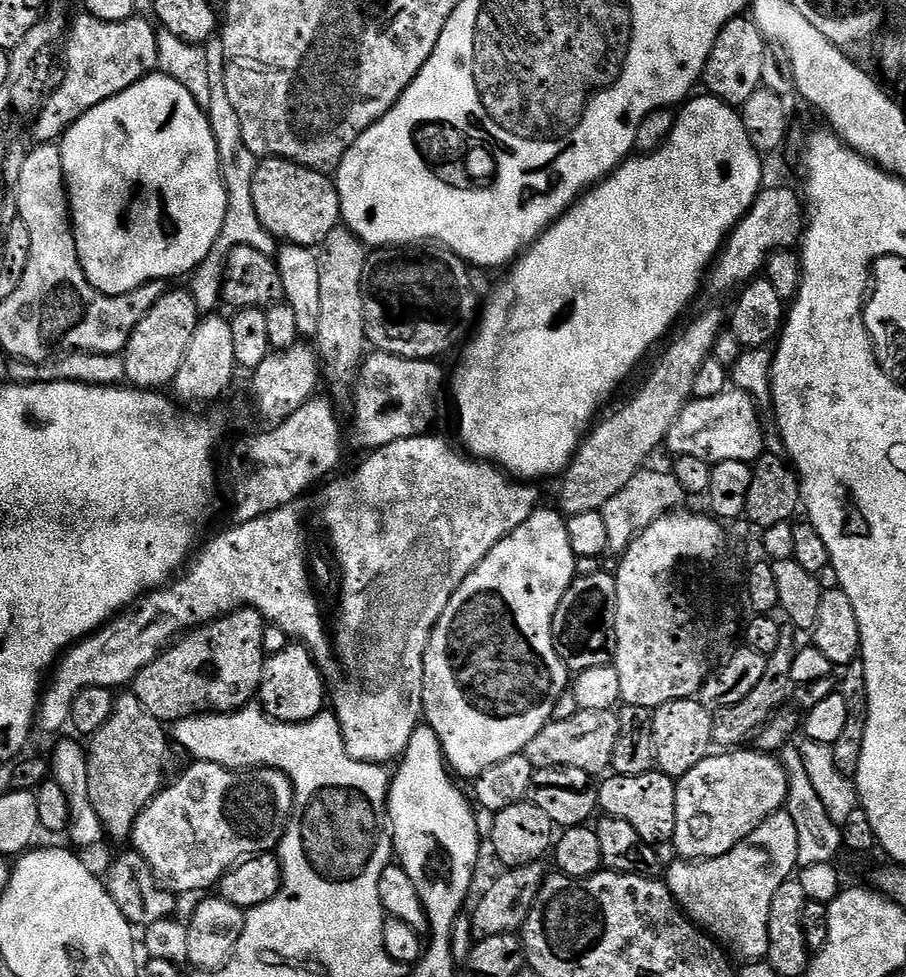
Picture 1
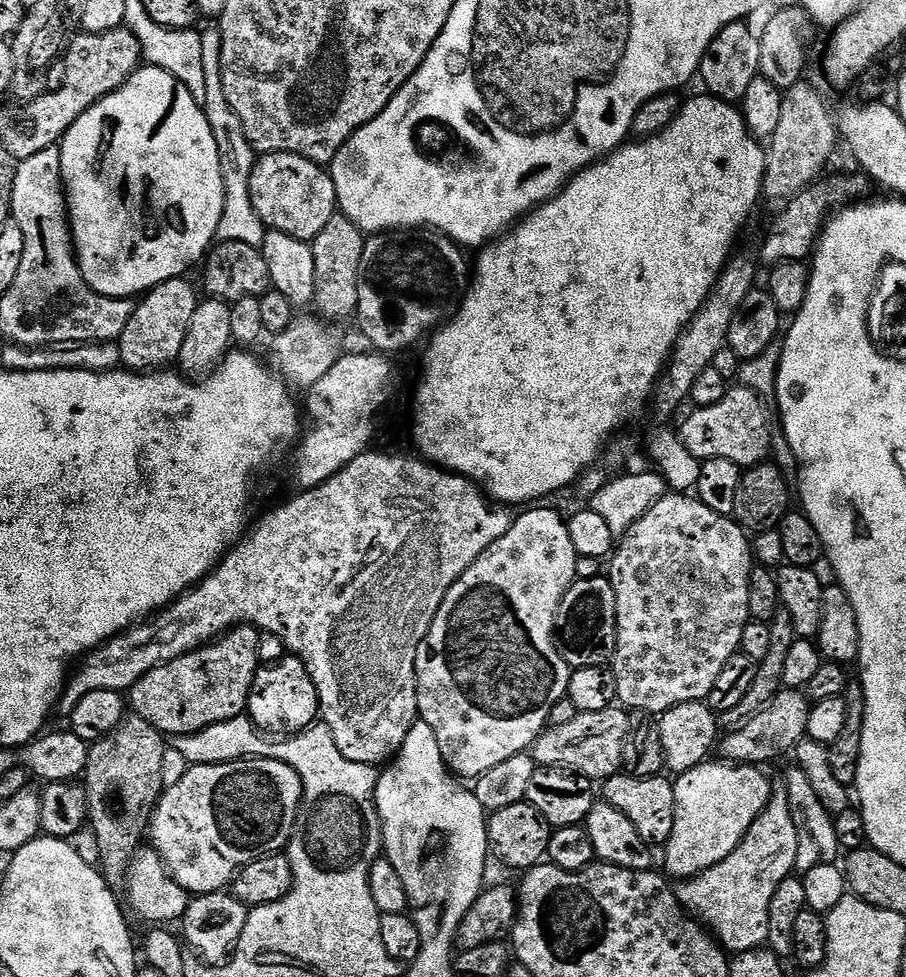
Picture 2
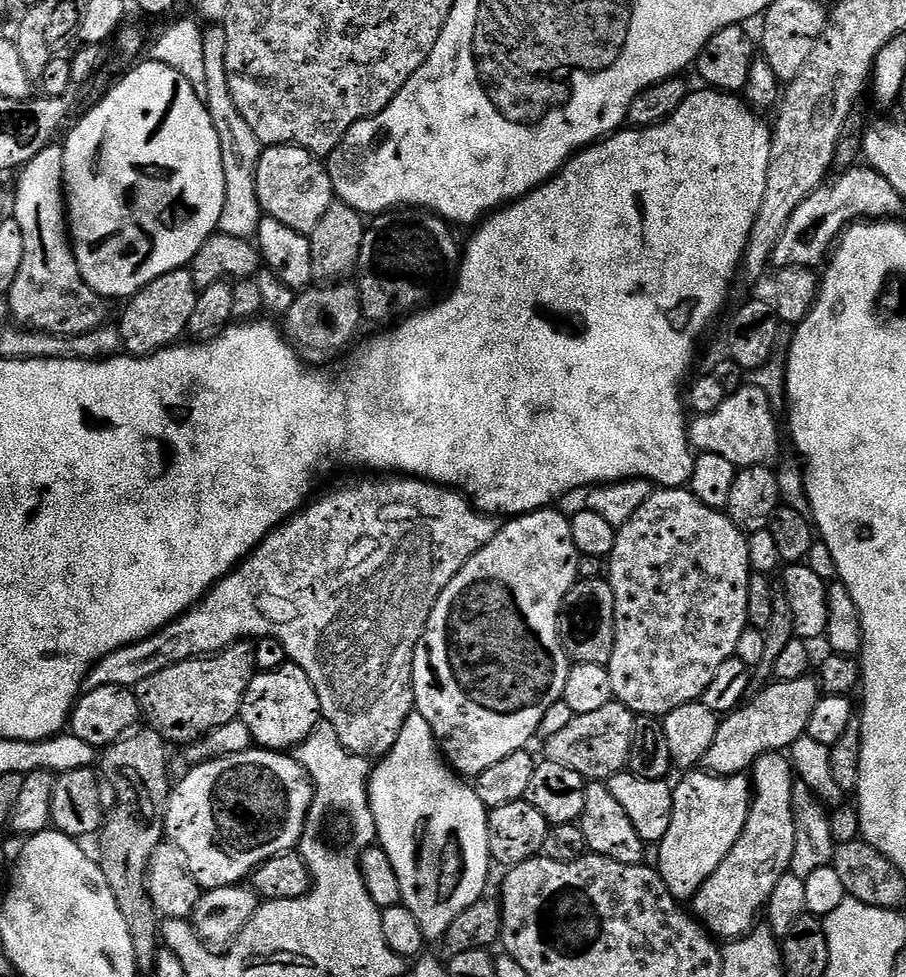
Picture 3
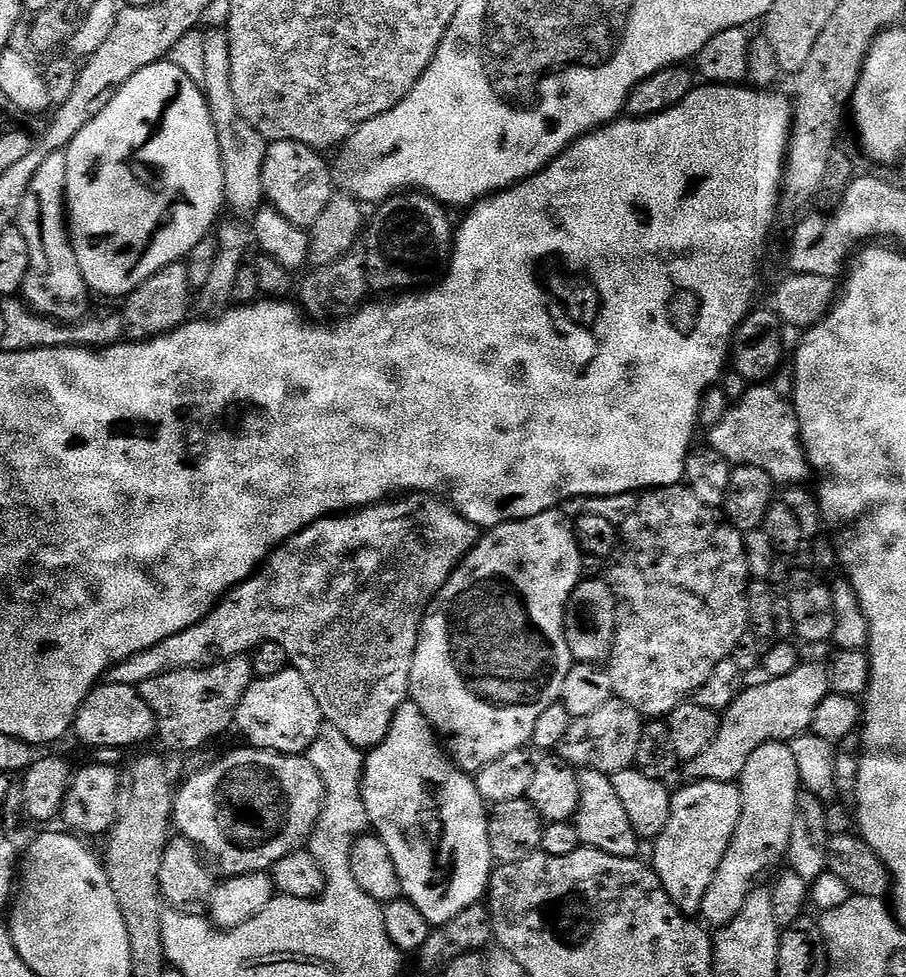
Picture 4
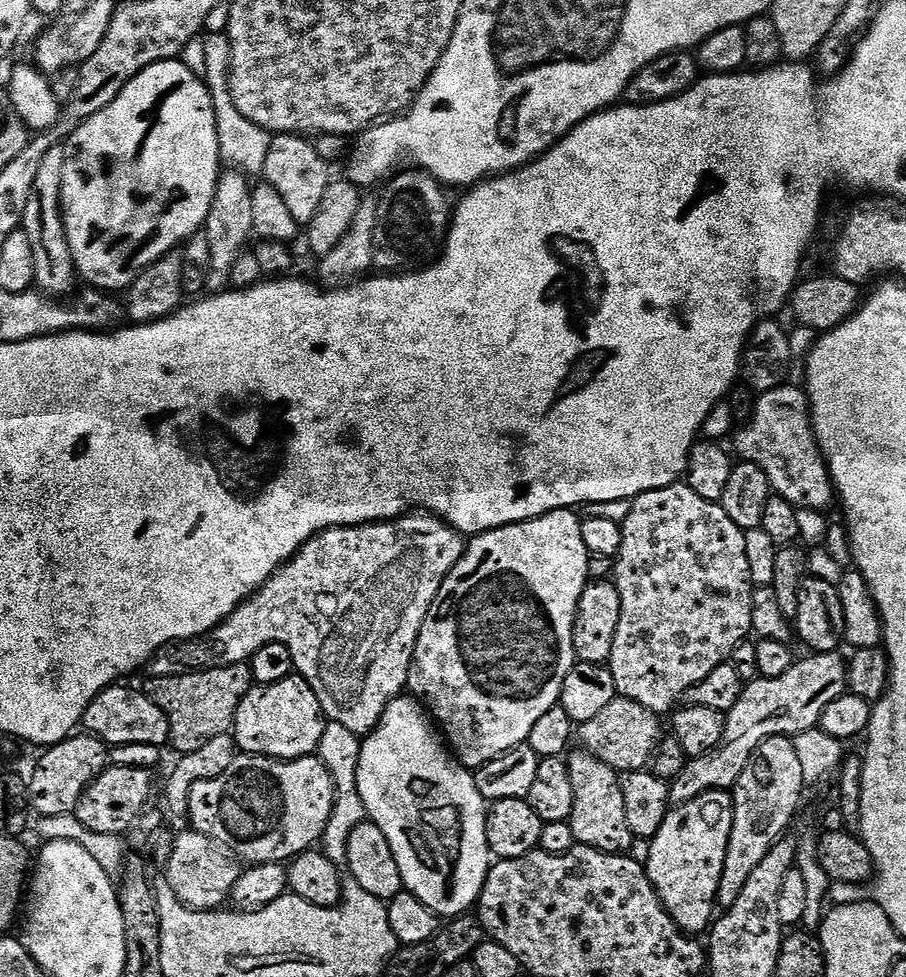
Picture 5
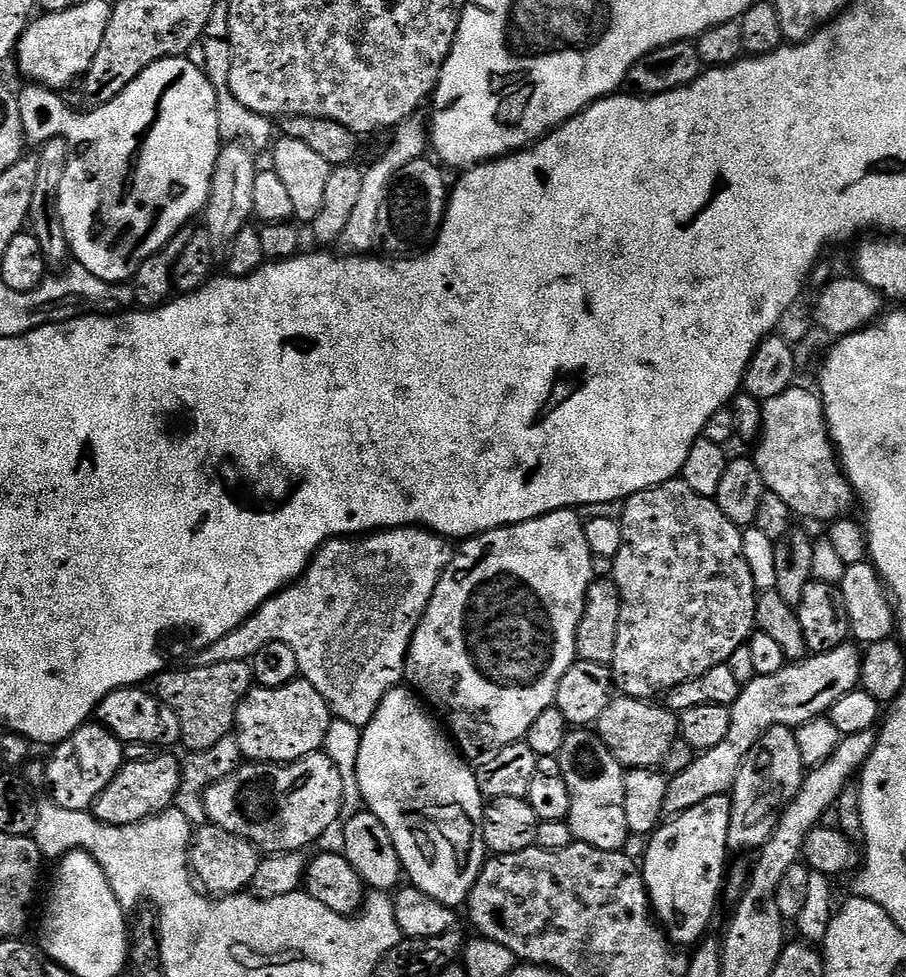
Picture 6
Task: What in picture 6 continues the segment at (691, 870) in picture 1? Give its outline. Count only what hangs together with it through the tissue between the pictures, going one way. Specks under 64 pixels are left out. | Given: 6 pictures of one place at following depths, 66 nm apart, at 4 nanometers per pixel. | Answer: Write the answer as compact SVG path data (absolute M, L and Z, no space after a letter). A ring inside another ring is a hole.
M774 726L758 738L750 754L746 754L746 762L742 762L730 793L732 821L728 831L728 847L733 853L751 853L772 837L772 831L780 821L780 813L790 802L794 802L805 775L802 753L798 751L798 738L793 729Z

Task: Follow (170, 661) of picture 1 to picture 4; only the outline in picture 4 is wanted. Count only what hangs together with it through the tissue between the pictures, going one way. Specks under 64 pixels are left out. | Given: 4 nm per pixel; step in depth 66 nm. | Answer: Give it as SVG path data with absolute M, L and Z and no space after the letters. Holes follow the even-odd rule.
M243 655L206 668L174 670L138 687L146 706L156 715L158 740L176 752L196 752L233 727L242 694L246 694L253 679L252 661Z

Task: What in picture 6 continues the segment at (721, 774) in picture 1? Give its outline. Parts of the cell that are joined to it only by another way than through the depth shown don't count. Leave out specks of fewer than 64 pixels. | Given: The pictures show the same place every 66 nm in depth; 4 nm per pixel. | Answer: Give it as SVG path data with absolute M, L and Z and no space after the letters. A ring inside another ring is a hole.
M731 795L706 798L706 802L698 802L698 806L690 806L681 816L671 817L652 833L647 841L648 849L642 859L644 881L648 887L648 899L652 901L653 913L668 934L673 945L692 944L696 946L705 939L704 931L716 912L716 899L726 884L726 869L729 867L728 831L732 821Z

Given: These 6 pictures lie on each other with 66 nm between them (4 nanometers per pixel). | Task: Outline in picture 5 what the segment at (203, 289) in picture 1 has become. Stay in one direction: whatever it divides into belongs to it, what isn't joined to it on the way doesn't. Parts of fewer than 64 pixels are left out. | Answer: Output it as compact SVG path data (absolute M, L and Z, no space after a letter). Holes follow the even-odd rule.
M223 32L207 33L202 40L202 51L206 54L206 74L202 79L208 85L208 93L214 106L220 159L229 169L242 172L249 178L259 177L264 170L266 153L270 151L273 133L250 122L250 118L246 118L246 114L242 114L242 110L238 110L238 106L234 106L234 98L230 94L232 51L227 34Z

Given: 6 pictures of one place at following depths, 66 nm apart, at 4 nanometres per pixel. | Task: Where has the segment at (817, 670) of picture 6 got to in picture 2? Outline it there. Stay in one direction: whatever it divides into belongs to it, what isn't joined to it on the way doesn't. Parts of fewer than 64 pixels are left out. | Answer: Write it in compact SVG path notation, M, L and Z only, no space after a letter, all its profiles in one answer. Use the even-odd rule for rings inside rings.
M781 690L770 706L763 708L757 716L750 718L742 727L733 728L719 741L718 752L725 761L734 764L765 766L771 760L784 756L795 749L799 740L808 734L810 701L803 691Z

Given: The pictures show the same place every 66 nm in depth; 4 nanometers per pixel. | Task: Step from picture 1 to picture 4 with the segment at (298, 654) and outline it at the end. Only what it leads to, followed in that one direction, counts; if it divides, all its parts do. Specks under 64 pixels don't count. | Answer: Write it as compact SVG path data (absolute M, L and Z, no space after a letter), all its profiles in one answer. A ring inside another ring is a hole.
M290 666L282 670L282 674L253 679L246 694L242 694L234 728L248 739L245 741L253 748L280 752L284 756L298 756L307 753L325 723L318 698L314 698L314 690L310 690L304 675Z

